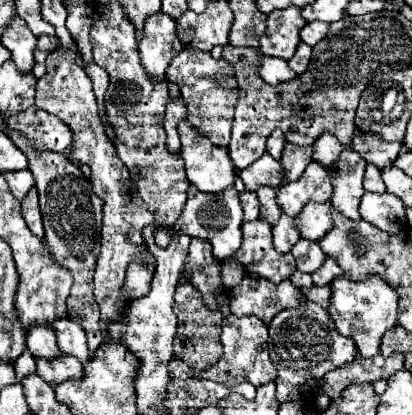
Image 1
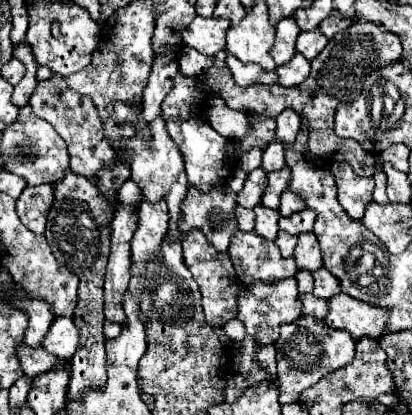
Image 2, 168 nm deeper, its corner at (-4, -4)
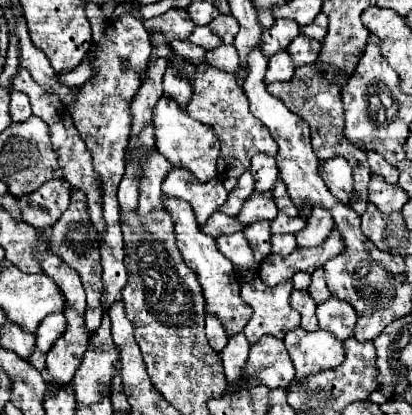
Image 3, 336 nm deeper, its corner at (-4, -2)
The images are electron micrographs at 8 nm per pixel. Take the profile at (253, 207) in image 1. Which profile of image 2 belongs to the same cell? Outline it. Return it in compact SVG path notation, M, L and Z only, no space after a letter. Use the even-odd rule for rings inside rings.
M237 207L235 209L235 217L237 217L237 227L241 231L251 231L253 225L255 225L255 215L251 209L243 209L243 207Z

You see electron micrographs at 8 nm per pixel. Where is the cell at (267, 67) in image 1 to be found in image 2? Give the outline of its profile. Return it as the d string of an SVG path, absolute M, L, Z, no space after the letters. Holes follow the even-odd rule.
M227 51L227 57L225 57L225 65L231 71L231 75L233 75L233 79L239 87L249 87L253 83L267 83L267 85L277 83L273 71L263 71L255 63L241 63L229 51Z

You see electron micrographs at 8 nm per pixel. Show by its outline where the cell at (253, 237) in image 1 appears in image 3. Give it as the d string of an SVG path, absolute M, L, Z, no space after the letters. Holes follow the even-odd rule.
M231 233L231 235L217 237L217 247L227 259L231 259L235 267L243 267L243 271L255 271L255 275L259 273L261 261L255 261L251 245L247 243L243 233Z

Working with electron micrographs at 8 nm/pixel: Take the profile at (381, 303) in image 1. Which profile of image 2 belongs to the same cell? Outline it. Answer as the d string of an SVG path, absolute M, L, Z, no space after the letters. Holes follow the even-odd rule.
M339 293L329 301L329 313L325 317L325 325L329 325L331 329L345 329L353 339L379 339L383 335L385 321L387 311L347 297L345 293Z

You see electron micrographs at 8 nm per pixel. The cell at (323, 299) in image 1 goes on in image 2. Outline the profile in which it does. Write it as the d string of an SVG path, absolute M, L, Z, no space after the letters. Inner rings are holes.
M311 293L299 295L299 299L303 303L303 315L311 315L317 321L325 319L325 315L327 315L327 301L323 301L323 299L319 299L319 297L311 295Z

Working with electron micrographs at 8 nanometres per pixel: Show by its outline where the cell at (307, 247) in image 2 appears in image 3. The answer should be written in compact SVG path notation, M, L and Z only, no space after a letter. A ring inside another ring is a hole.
M315 207L311 211L311 217L307 219L307 227L297 233L297 245L299 247L315 247L315 245L323 243L331 231L333 231L331 215L325 209Z

